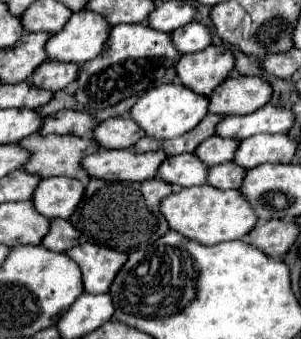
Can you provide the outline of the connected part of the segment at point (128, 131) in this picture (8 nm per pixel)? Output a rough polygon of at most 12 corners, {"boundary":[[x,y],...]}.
{"boundary":[[134,121],[98,123],[92,137],[104,149],[130,149],[142,137]]}

